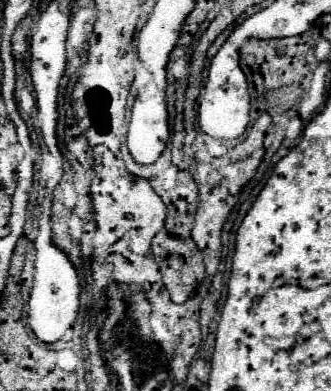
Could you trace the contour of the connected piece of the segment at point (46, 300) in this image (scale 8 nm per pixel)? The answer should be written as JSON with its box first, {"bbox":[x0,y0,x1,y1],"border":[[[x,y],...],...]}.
{"bbox":[28,236,78,344],"border":[[[36,236],[36,270],[32,292],[28,298],[28,324],[32,334],[42,342],[42,332],[50,332],[50,344],[58,342],[70,324],[76,320],[78,312],[78,276],[72,264],[66,260],[64,252],[50,244],[50,236]]]}

